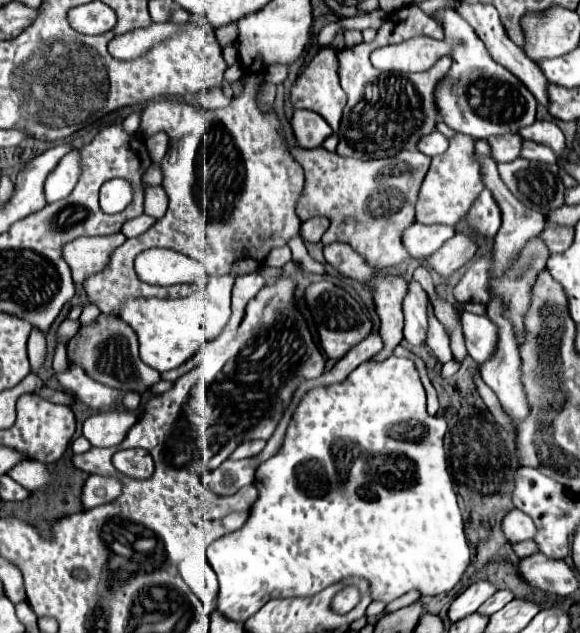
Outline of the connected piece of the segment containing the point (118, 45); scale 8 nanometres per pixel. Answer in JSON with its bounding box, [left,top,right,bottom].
[109,23,183,61]

